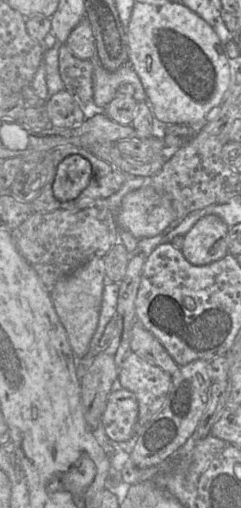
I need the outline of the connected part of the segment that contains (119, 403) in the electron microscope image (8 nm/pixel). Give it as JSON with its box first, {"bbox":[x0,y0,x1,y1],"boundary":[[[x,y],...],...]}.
{"bbox":[101,388,138,442],"boundary":[[[124,388],[113,389],[107,398],[101,426],[112,441],[123,442],[135,436],[138,402],[135,395]]]}

